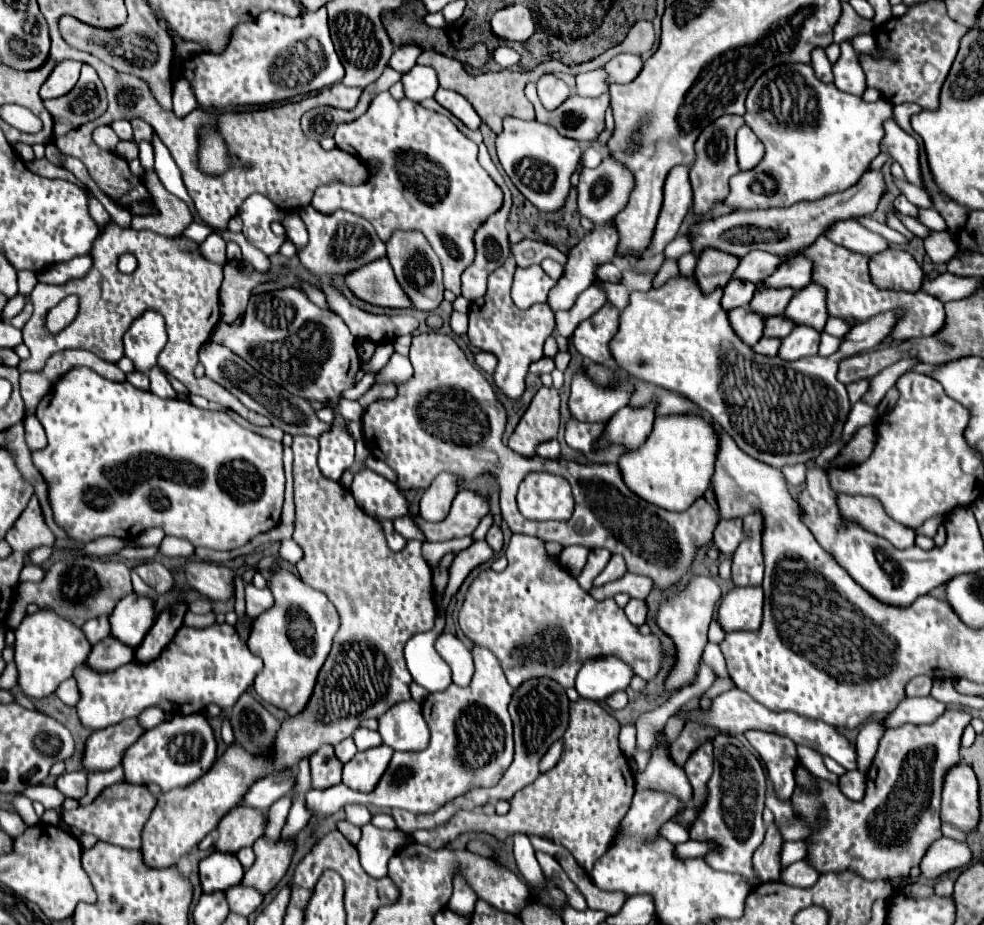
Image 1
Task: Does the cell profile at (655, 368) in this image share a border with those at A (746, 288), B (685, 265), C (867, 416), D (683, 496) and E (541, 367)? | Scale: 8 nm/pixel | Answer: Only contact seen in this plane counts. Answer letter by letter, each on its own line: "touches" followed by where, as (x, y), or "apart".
A: touches (721, 300)
B: touches (686, 275)
C: touches (845, 421)
D: touches (714, 422)
E: apart

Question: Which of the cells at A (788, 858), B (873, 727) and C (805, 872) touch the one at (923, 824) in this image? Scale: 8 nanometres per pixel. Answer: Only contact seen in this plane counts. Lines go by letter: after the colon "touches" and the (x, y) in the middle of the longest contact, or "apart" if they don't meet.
A: touches (807, 848)
B: touches (876, 751)
C: touches (812, 865)

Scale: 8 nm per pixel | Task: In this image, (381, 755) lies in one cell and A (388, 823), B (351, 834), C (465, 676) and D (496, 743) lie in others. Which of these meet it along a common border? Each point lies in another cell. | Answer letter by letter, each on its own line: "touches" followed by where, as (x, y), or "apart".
A: apart
B: apart
C: apart
D: touches (377, 783)

